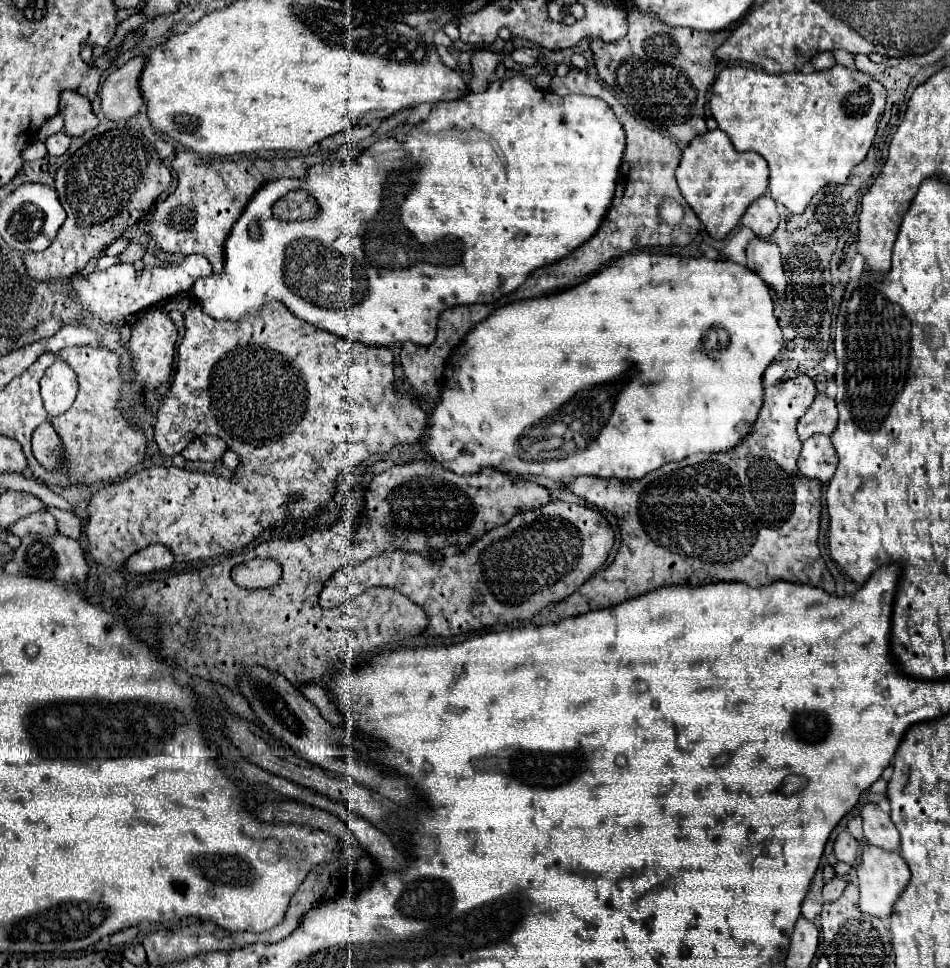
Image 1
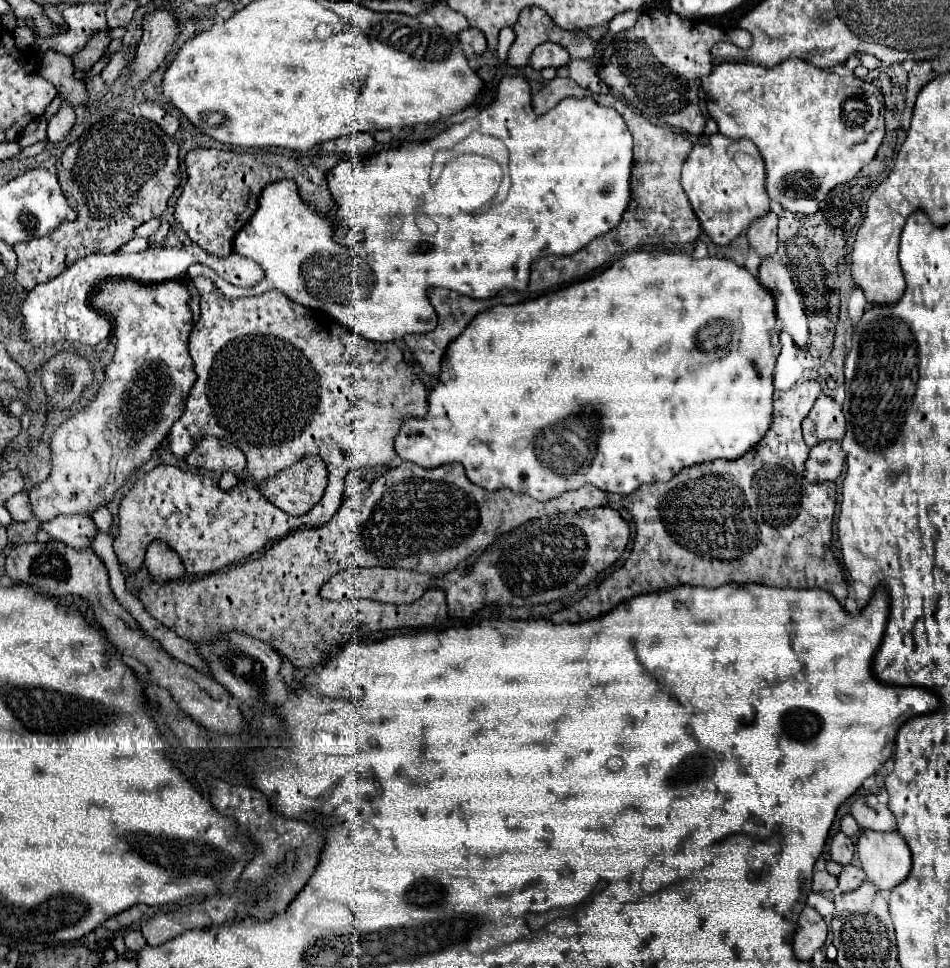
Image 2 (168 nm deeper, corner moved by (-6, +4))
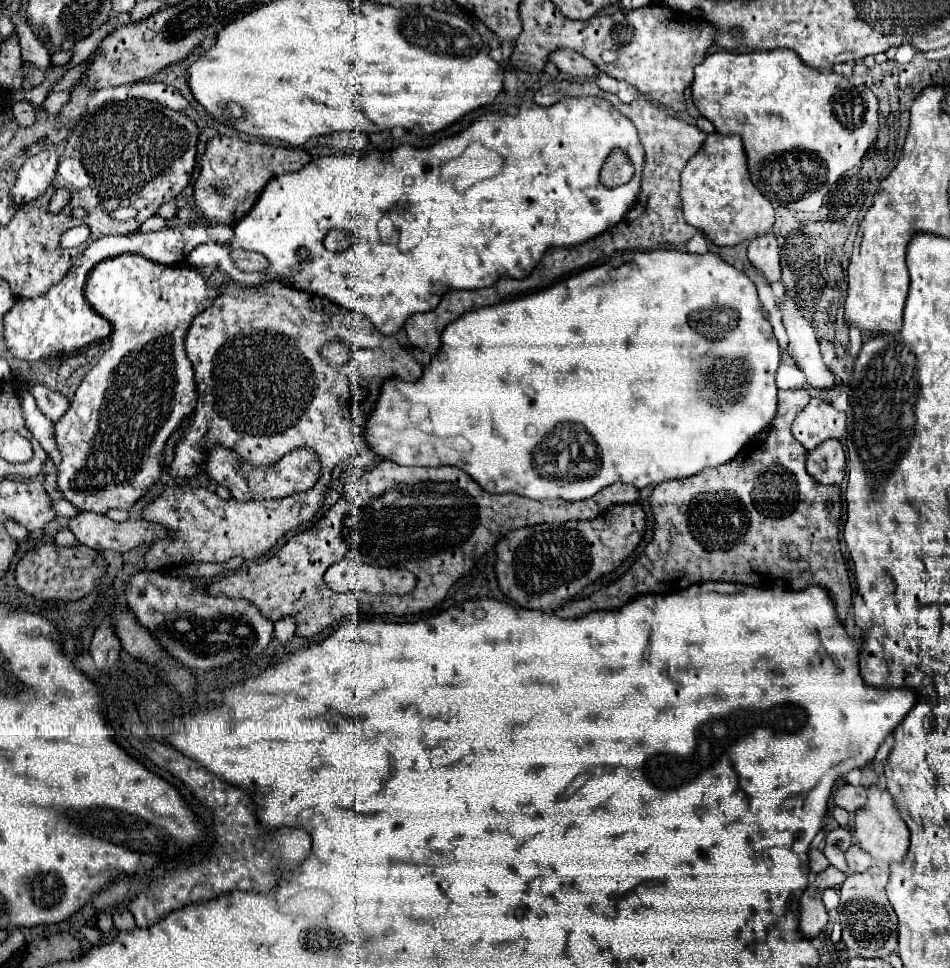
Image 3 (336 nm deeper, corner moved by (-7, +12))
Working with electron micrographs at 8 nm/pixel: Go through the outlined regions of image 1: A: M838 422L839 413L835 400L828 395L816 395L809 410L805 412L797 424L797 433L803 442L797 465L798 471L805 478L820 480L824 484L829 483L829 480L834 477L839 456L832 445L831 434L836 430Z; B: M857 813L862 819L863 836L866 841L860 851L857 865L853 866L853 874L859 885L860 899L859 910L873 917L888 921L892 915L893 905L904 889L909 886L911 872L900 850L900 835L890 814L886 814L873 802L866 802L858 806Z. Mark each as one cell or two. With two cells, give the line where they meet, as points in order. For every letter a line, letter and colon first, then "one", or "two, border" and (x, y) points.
A: two, border (830, 437), (822, 433), (816, 433), (803, 443)
B: two, border (866, 842), (875, 844), (883, 849), (898, 852)

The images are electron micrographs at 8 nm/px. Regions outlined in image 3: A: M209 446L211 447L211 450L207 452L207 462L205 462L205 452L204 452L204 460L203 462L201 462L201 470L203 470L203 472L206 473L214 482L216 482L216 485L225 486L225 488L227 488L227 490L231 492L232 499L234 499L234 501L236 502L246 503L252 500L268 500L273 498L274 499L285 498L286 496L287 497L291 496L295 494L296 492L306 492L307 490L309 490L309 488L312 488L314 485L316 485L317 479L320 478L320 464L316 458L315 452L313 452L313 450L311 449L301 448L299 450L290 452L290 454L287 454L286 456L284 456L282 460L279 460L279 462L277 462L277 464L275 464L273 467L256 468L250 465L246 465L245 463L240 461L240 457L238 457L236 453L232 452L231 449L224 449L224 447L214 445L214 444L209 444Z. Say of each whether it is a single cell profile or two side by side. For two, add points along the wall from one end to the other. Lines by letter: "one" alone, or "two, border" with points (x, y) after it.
A: one

